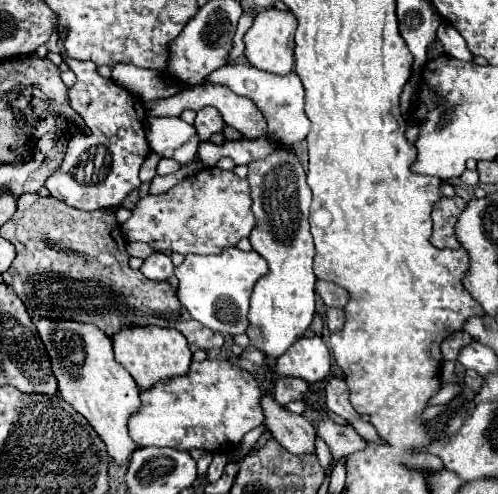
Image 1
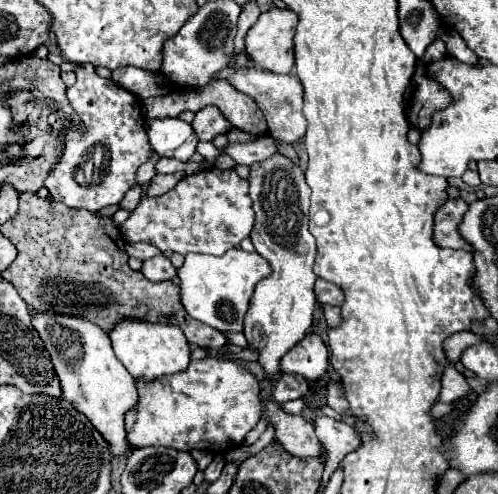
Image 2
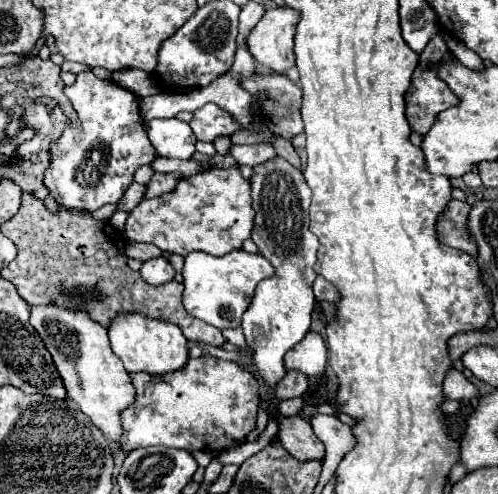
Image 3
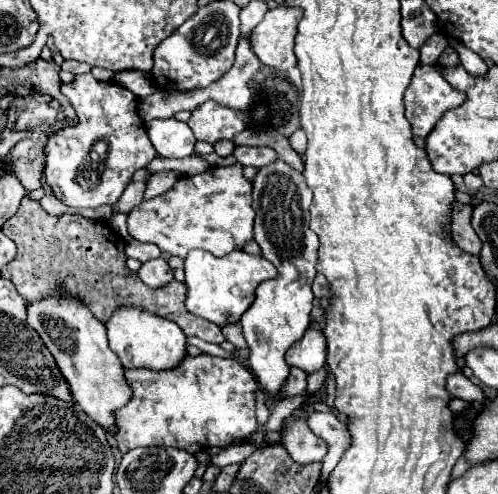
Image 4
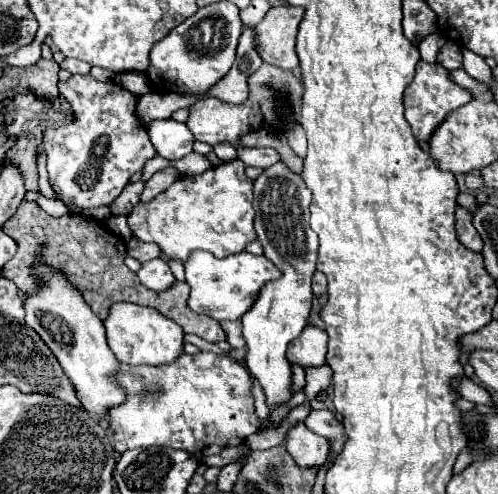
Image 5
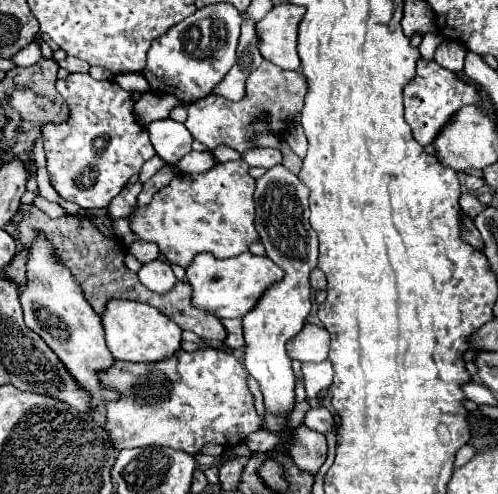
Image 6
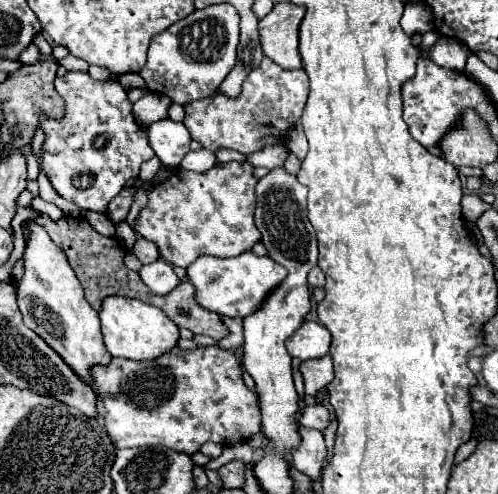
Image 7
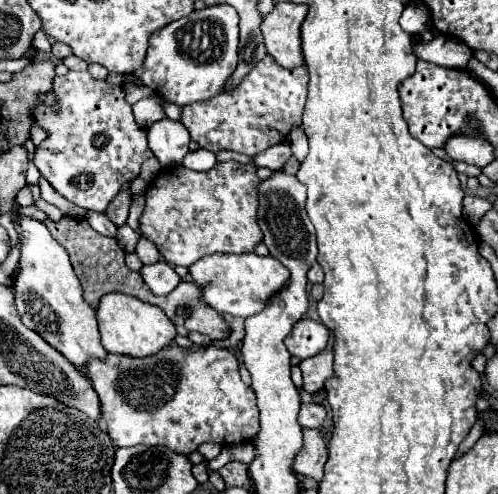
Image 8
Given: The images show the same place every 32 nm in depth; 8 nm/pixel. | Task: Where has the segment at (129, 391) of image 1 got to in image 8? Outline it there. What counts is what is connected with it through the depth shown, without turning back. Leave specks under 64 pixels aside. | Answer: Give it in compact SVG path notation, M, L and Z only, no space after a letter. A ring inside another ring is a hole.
M22 218L22 256L20 256L20 274L14 280L14 292L16 292L16 306L22 316L22 322L40 334L52 348L56 348L70 364L76 366L82 374L86 374L86 364L92 358L104 360L108 352L102 346L96 310L86 304L82 296L82 286L70 266L68 254L60 244L54 242L48 228L34 220L34 218Z

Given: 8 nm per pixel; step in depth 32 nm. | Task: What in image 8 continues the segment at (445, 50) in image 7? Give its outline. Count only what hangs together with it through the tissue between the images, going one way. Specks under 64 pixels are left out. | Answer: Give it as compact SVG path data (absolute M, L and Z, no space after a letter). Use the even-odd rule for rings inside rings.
M436 36L432 42L416 42L414 52L418 58L446 66L446 68L456 68L464 70L468 60L472 58L472 50L462 42L452 36Z

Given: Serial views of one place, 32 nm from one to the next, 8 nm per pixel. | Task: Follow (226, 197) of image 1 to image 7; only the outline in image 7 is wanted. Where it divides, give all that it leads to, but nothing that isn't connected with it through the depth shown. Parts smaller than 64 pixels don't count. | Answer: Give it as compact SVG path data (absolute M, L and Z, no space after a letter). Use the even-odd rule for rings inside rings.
M248 162L216 164L214 168L210 168L204 174L184 172L178 168L164 184L160 184L152 190L148 206L140 210L140 214L134 222L134 232L138 236L154 242L160 250L160 256L166 262L170 262L174 266L182 266L182 268L188 268L202 254L230 258L230 256L238 256L242 252L248 252L260 240L260 232L254 226L256 182L258 180L252 176L252 166Z

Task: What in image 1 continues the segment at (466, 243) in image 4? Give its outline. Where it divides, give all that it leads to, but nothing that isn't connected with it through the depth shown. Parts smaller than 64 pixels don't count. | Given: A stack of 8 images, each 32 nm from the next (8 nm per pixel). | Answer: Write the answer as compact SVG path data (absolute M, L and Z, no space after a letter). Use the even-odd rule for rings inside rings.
M442 196L432 210L432 220L434 220L434 232L430 236L430 244L434 248L450 248L456 250L458 248L458 240L454 236L454 224L460 216L460 212L466 208L466 200L462 200L460 196L452 196L446 198Z

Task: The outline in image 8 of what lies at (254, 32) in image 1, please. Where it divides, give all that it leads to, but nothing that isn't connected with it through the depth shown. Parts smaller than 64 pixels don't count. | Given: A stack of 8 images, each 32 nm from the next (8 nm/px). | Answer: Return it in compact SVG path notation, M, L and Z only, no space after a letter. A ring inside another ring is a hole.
M278 2L260 24L266 52L282 68L292 70L304 64L300 52L300 24L304 22L306 12L306 4Z

